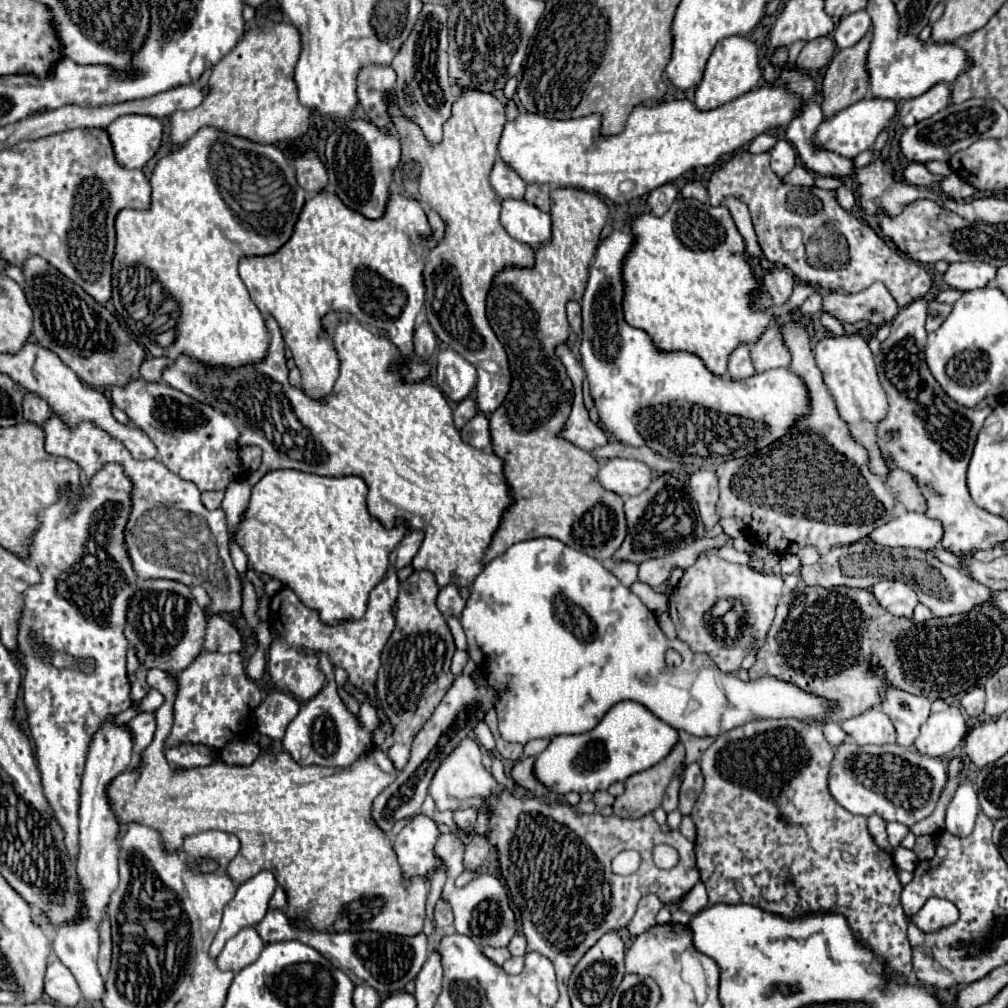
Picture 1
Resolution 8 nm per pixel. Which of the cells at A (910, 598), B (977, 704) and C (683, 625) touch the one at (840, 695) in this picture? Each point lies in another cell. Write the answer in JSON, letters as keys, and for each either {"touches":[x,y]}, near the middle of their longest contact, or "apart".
{"A":{"touches":[886,609]},"B":{"touches":[968,689]},"C":{"touches":[772,621]}}

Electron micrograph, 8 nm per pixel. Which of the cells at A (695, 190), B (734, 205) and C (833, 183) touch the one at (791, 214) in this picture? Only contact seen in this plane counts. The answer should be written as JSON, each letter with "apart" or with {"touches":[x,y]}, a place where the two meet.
{"A":{"touches":[708,192]},"B":{"touches":[751,219]},"C":{"touches":[823,188]}}

